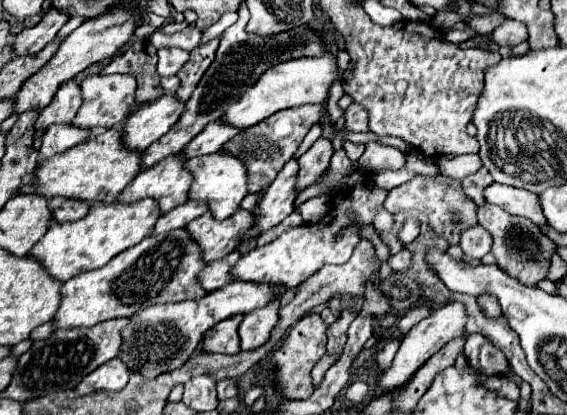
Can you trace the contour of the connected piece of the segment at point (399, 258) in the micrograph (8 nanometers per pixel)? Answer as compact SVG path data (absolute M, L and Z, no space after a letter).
M402 249L402 251L396 253L392 259L388 259L388 265L390 265L394 271L402 271L402 269L410 267L410 251Z

